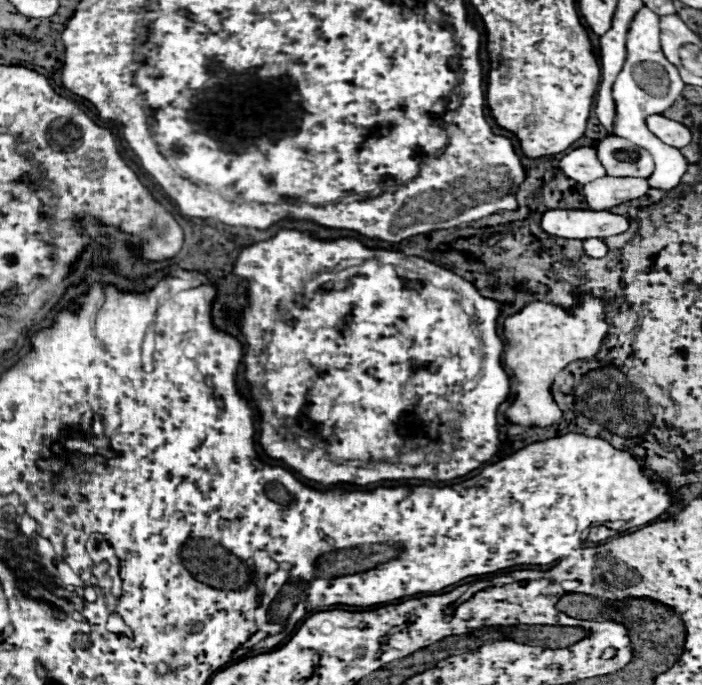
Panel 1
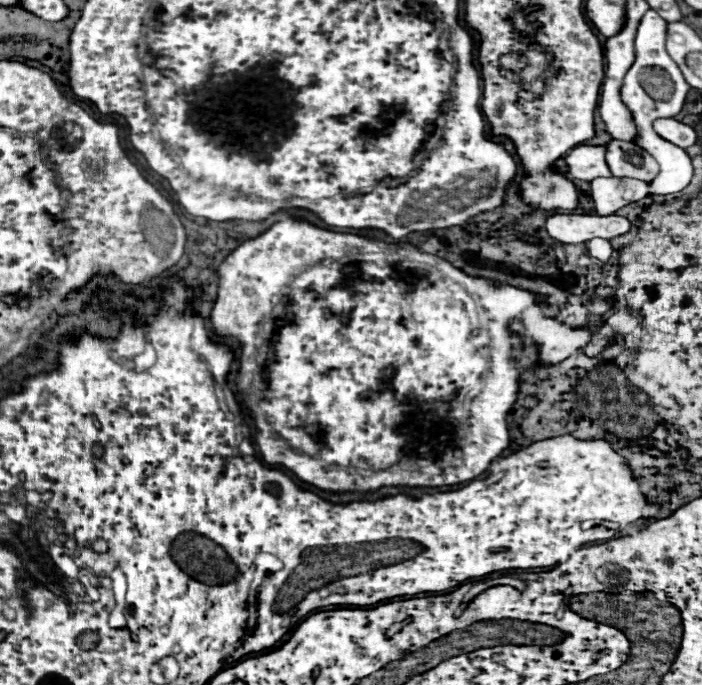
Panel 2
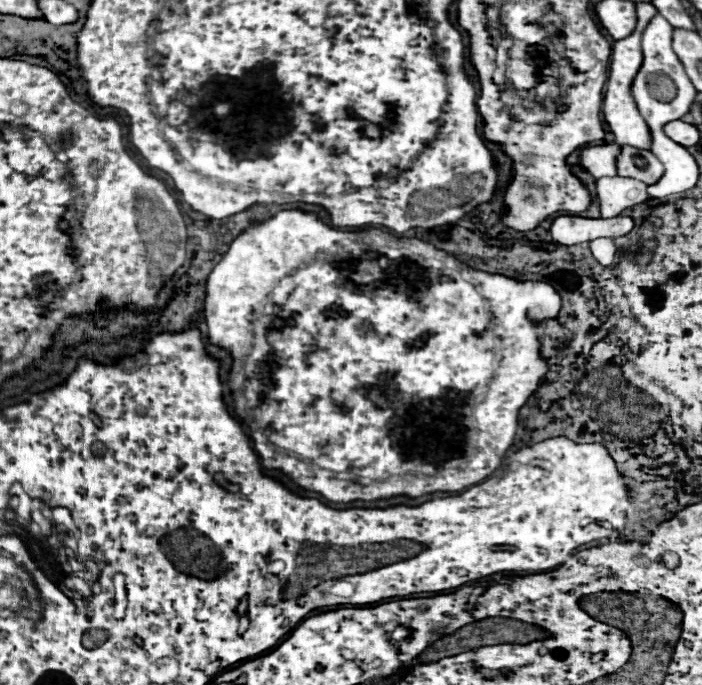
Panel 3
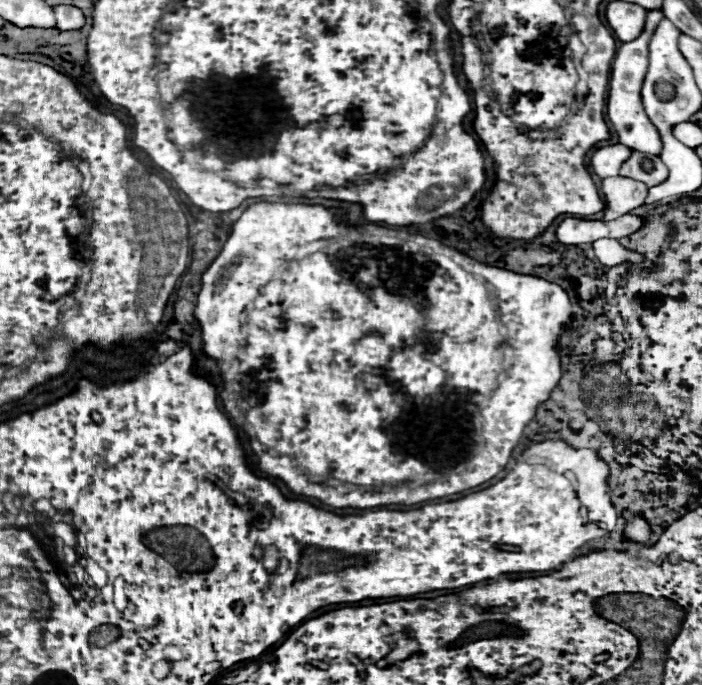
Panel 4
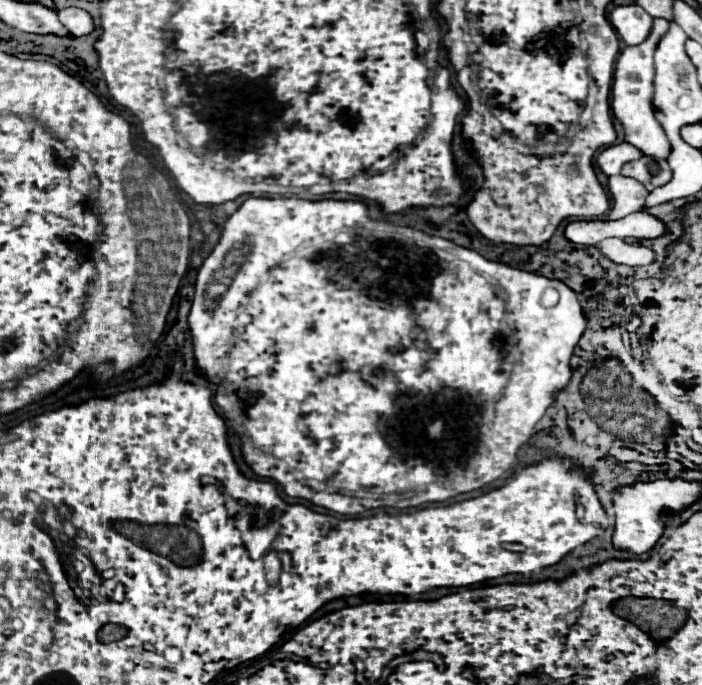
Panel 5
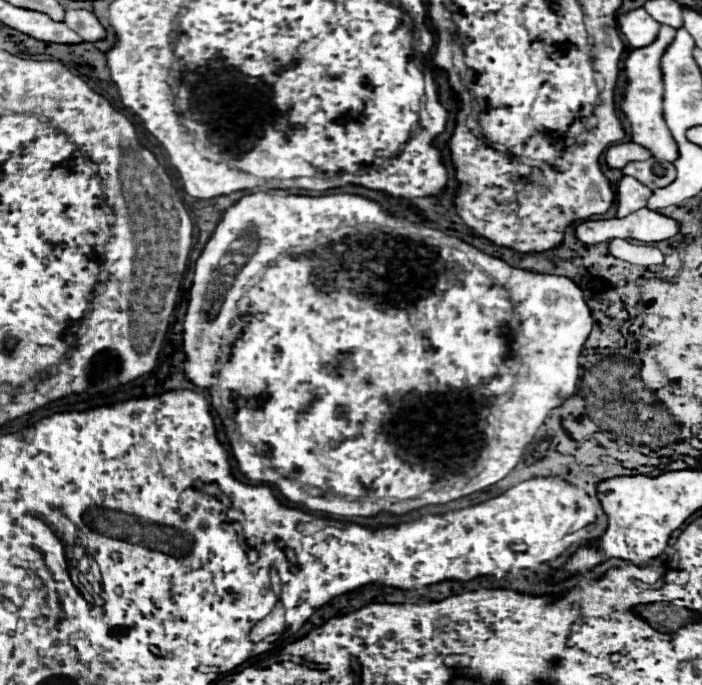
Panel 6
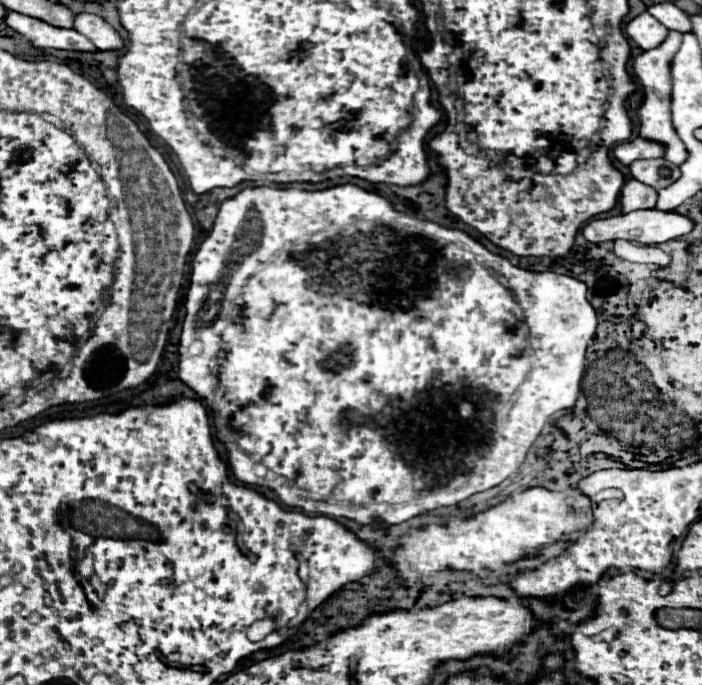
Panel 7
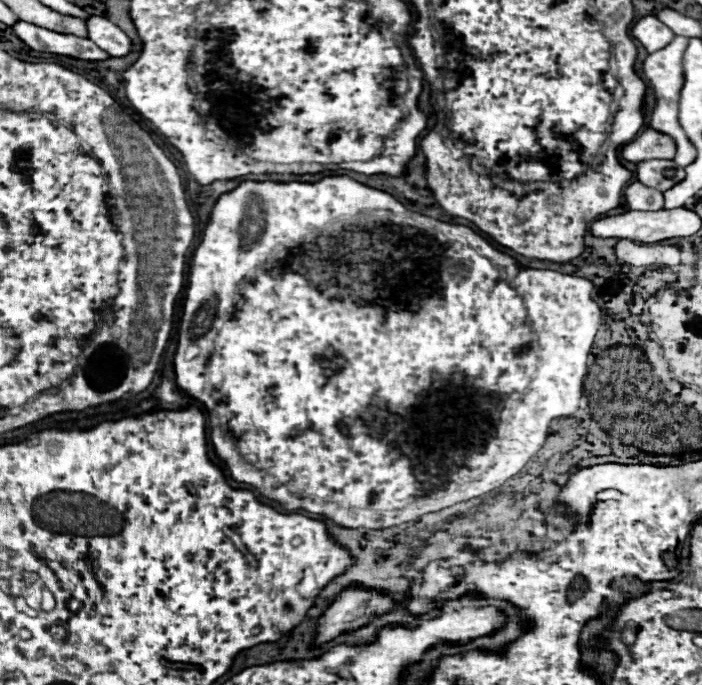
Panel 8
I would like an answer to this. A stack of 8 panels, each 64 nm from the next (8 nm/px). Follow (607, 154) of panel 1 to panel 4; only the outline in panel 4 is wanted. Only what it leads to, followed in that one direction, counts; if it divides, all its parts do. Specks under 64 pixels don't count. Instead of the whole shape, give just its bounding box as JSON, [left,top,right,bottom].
[620,152,668,188]

